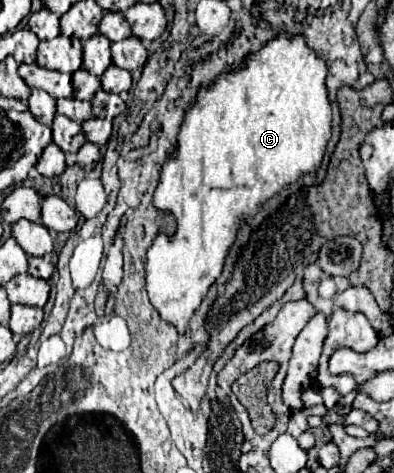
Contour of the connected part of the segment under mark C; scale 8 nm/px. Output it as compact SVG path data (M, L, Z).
M283 30L261 50L247 54L243 68L221 72L209 86L199 86L195 100L185 110L175 152L165 162L153 194L153 206L159 212L173 214L177 230L175 234L159 232L153 238L145 264L149 302L161 320L175 326L181 336L189 334L191 316L199 310L211 284L223 274L225 260L239 234L239 222L255 216L269 198L295 184L301 176L313 176L321 168L333 120L325 78L327 64L307 46L305 36Z

